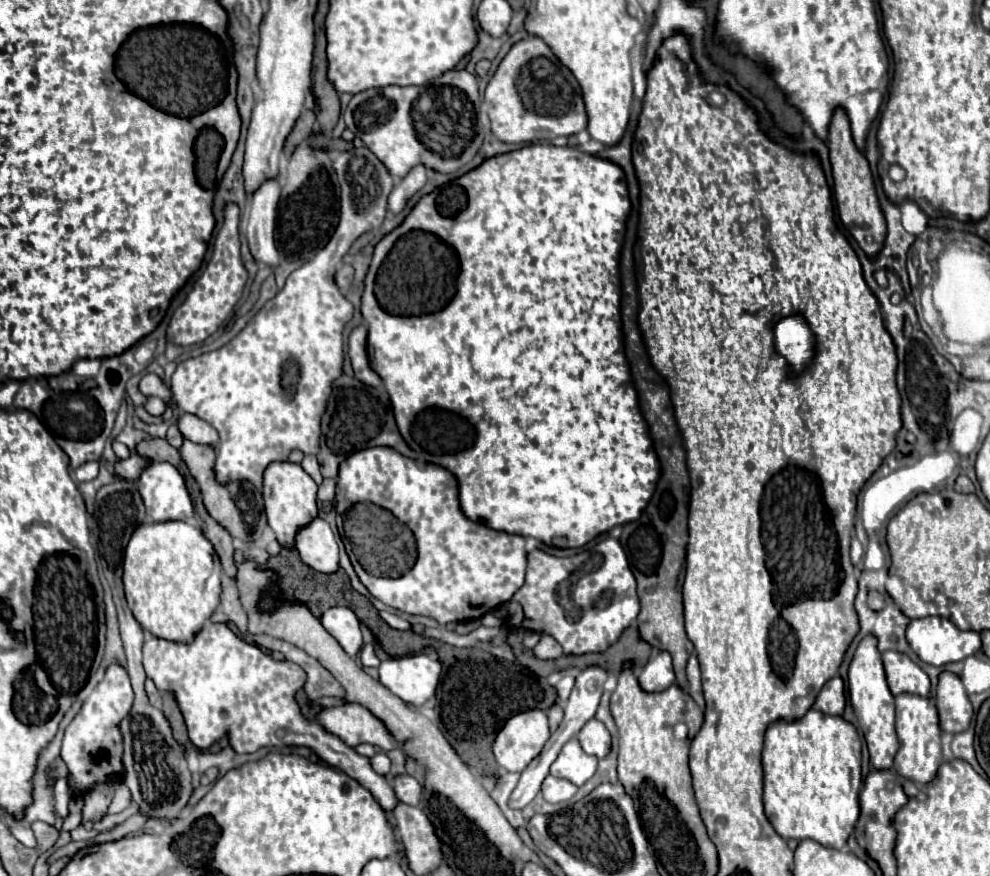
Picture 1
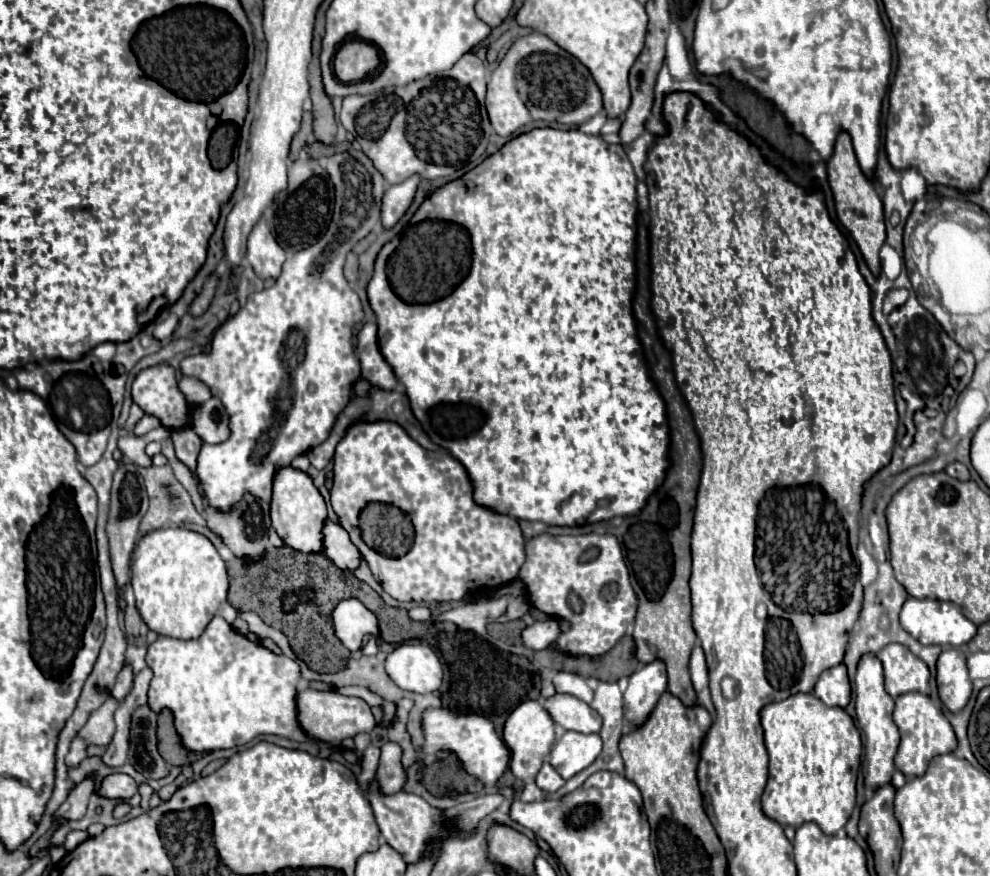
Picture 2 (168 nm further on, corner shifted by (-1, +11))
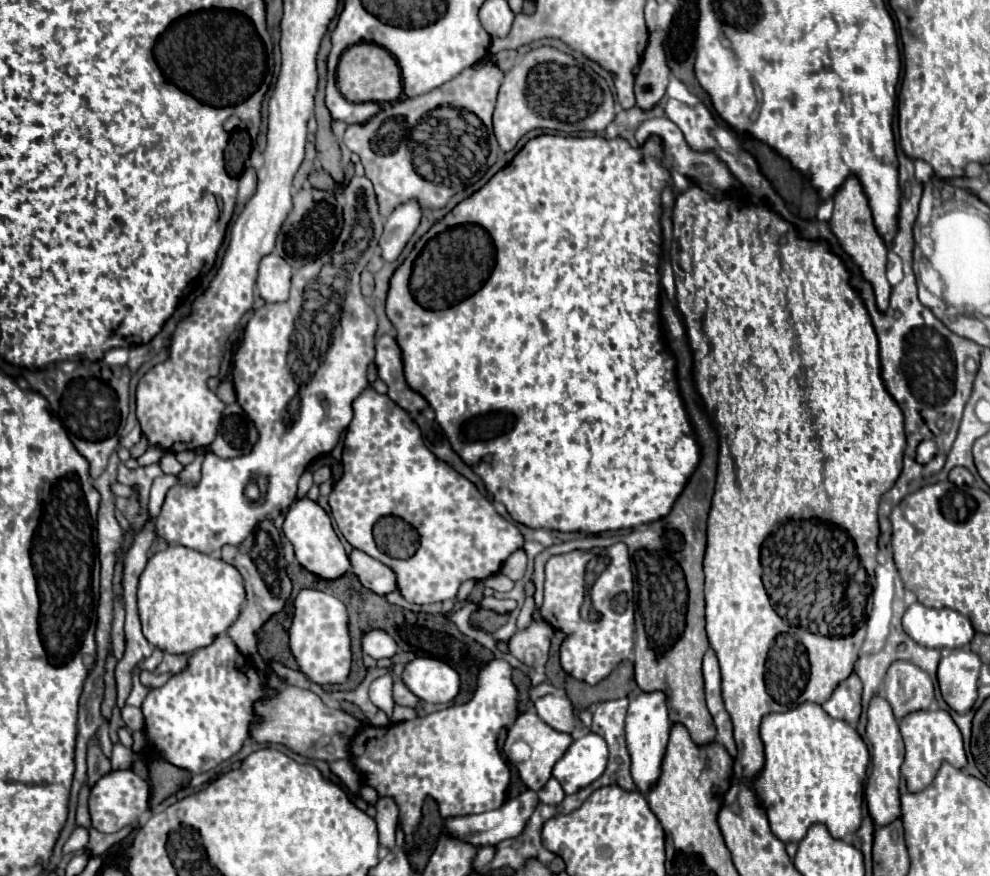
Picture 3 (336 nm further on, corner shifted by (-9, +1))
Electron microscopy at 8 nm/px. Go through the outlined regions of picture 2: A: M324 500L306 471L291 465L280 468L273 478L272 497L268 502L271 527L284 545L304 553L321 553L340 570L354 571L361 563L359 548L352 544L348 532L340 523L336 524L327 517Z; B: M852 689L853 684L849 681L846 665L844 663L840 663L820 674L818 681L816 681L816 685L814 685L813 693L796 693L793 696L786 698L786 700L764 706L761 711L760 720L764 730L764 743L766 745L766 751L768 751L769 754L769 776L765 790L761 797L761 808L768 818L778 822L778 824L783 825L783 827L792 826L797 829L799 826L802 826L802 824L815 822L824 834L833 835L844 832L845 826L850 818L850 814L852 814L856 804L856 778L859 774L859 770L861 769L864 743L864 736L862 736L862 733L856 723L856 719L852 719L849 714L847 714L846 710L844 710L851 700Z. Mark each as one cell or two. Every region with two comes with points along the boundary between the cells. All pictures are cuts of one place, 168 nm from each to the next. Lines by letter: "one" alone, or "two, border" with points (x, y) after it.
A: two, border (326, 516), (320, 529), (321, 552)
B: two, border (813, 692), (817, 698), (827, 705), (843, 708)

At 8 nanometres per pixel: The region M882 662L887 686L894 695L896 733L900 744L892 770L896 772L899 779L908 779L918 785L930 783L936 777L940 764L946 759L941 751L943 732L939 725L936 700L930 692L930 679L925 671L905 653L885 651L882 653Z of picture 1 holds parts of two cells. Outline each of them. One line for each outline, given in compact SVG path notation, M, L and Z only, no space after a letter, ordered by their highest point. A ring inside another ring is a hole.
M885 651L882 653L882 662L887 686L894 696L908 693L931 697L928 675L910 659L909 655L899 651Z
M903 693L894 696L896 708L896 733L900 747L894 757L892 770L899 779L908 779L918 785L930 783L940 764L945 761L942 754L942 729L939 725L935 697L921 697Z

